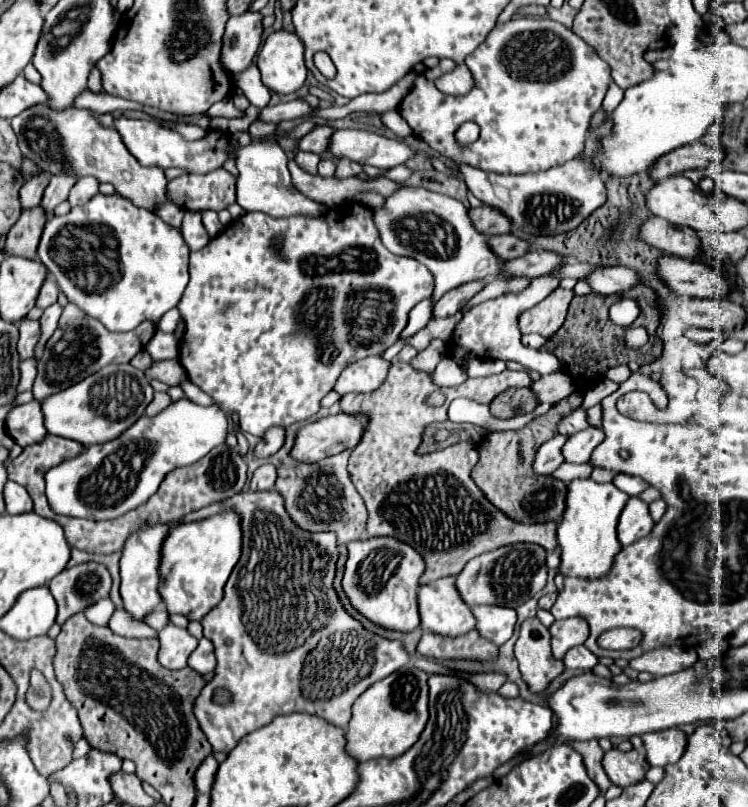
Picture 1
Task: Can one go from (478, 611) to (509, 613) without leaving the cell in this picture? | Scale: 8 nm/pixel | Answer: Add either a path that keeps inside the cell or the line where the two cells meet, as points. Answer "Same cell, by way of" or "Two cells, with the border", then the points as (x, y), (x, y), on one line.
Same cell, by way of (481, 613)

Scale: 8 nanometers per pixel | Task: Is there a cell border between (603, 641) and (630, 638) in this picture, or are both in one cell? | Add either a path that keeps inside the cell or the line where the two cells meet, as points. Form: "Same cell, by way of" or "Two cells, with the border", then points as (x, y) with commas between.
Same cell, by way of (616, 638)

